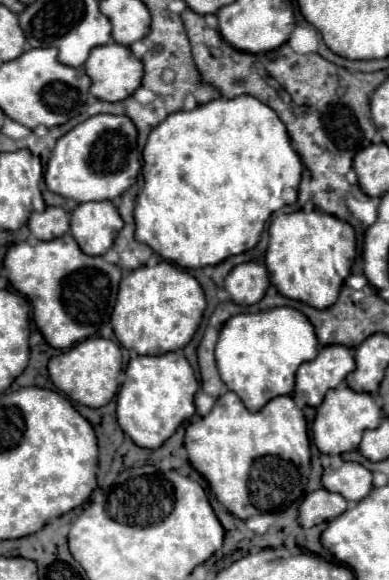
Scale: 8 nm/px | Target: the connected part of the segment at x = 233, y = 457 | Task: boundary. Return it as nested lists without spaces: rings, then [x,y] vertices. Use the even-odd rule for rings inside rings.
[[[226,392],[226,394],[222,394],[222,396],[216,400],[216,404],[214,404],[214,408],[210,410],[208,416],[198,418],[196,422],[192,422],[192,424],[186,428],[186,442],[184,442],[184,446],[186,446],[186,450],[188,450],[188,460],[190,460],[190,464],[208,480],[210,490],[216,494],[218,502],[220,502],[222,506],[226,506],[226,510],[228,510],[230,514],[238,516],[240,520],[246,520],[246,518],[250,518],[250,516],[264,514],[264,512],[286,512],[294,502],[302,500],[304,490],[306,490],[306,486],[308,486],[308,476],[310,476],[310,438],[308,438],[308,426],[306,426],[306,418],[304,418],[302,410],[294,404],[294,400],[292,400],[290,396],[278,396],[278,398],[270,400],[260,412],[252,414],[252,412],[246,410],[246,406],[242,404],[242,400],[240,400],[234,392]]]

